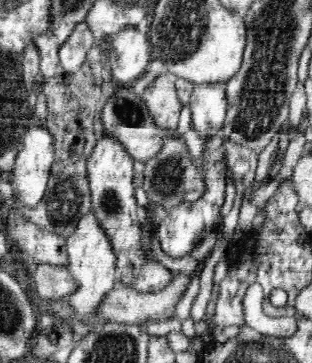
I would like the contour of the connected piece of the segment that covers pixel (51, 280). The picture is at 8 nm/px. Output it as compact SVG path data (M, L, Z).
M39 263L31 276L42 299L56 300L76 288L67 267Z

